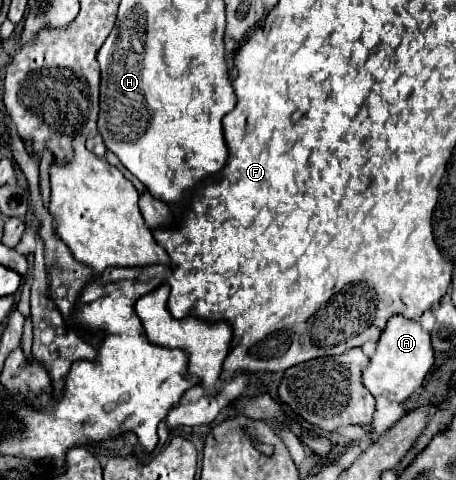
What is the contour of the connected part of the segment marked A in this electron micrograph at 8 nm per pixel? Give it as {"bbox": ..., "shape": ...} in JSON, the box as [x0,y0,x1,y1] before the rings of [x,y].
{"bbox":[363,316,435,404],"shape":[[[393,316],[377,342],[377,352],[371,356],[369,366],[363,370],[363,384],[373,396],[385,396],[391,402],[403,404],[423,386],[427,374],[433,368],[433,362],[435,354],[429,332],[425,332],[415,320]]]}

